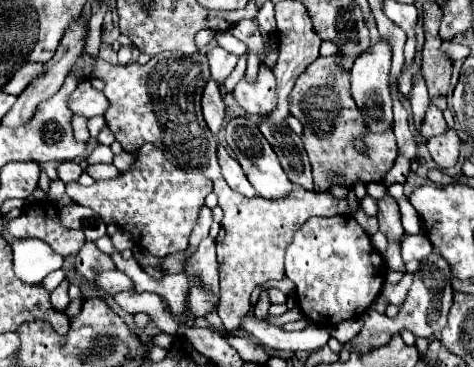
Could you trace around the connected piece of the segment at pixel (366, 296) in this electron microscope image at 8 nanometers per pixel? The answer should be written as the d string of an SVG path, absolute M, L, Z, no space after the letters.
M350 215L308 219L286 251L286 277L296 283L300 311L322 327L336 327L340 321L362 315L380 295L384 271L382 255Z

